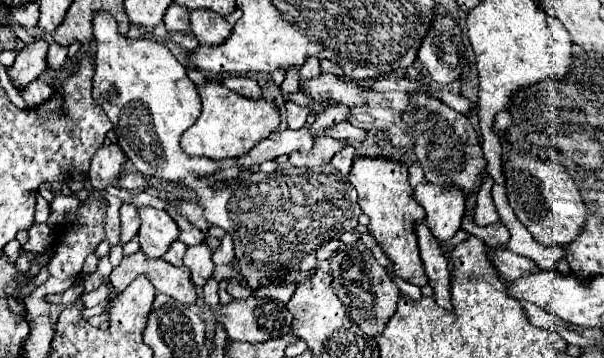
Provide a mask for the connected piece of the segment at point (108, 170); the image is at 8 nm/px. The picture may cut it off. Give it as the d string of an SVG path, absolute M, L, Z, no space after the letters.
M118 144L102 146L92 156L92 162L90 162L90 170L88 170L90 184L98 192L102 192L106 186L116 184L116 180L118 180L120 172L124 170L124 166L126 166L126 156L124 156L124 152L120 150Z

